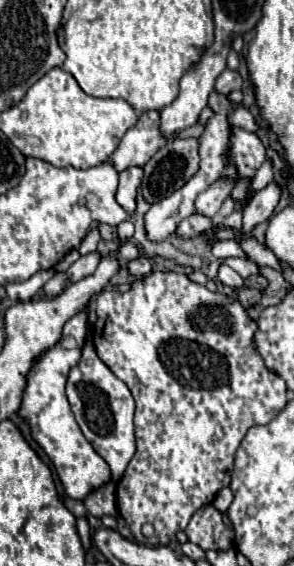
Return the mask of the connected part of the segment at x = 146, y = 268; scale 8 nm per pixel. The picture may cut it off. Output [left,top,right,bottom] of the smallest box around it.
[127,257,153,277]

